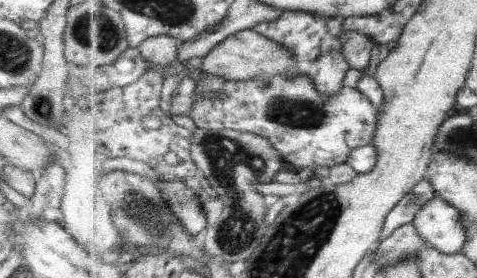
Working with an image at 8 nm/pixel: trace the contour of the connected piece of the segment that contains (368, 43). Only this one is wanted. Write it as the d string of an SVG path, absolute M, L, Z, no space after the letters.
M345 30L339 37L343 43L341 51L346 56L347 62L353 69L364 71L371 62L372 50L377 42L372 36Z

